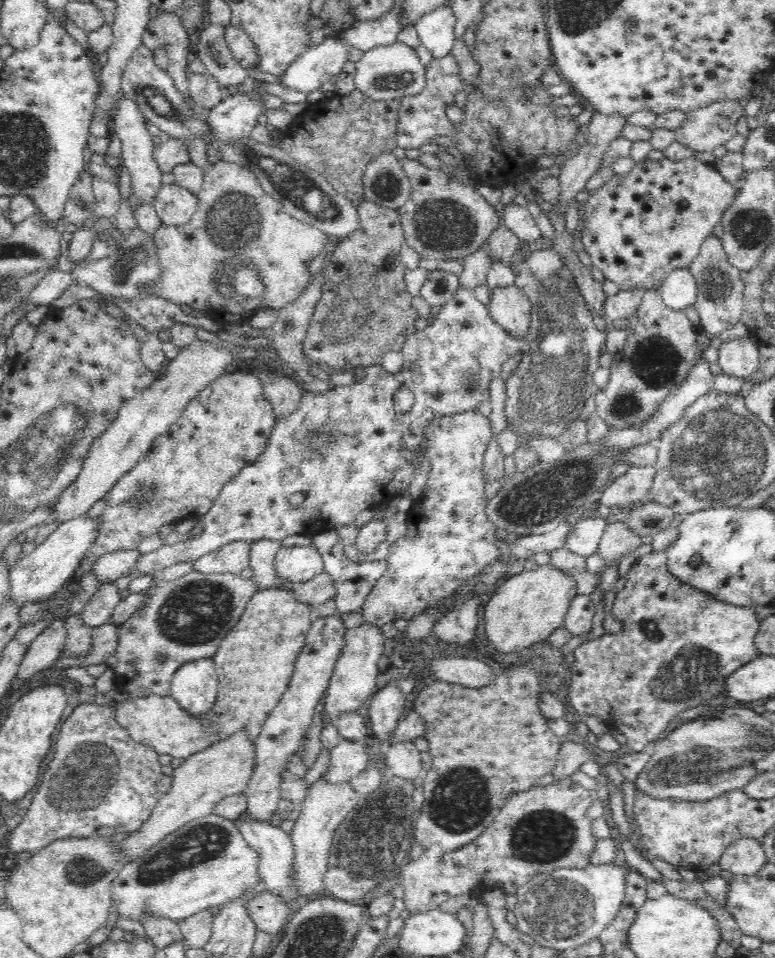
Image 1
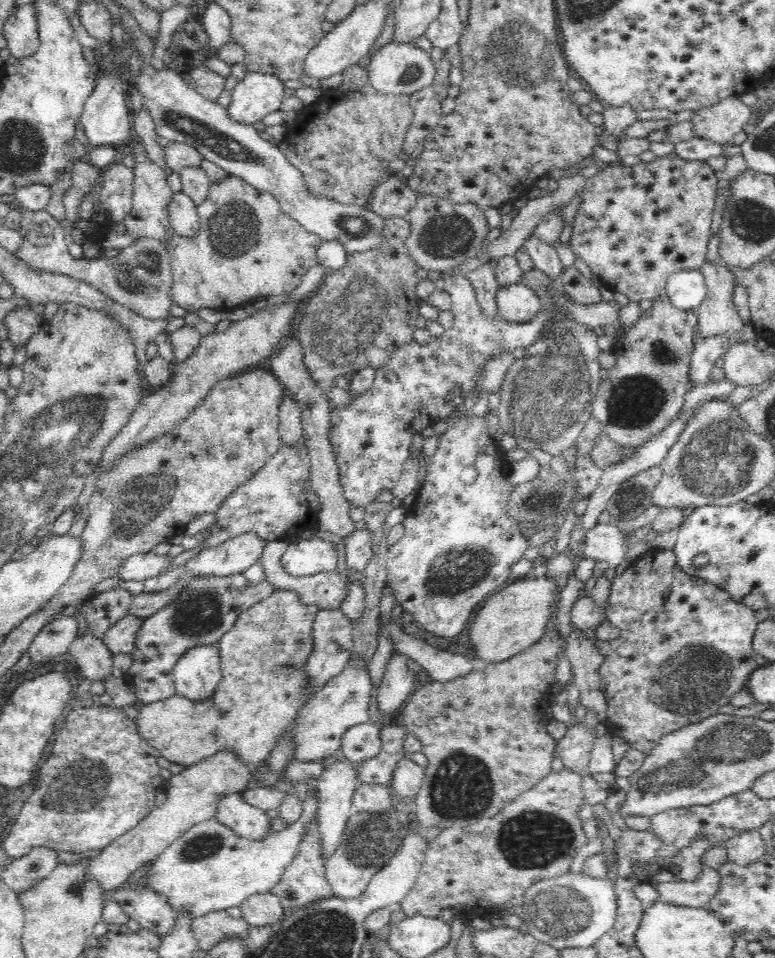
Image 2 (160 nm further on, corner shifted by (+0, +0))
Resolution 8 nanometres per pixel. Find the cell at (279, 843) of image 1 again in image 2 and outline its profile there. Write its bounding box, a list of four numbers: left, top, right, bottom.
[216,792,272,840]

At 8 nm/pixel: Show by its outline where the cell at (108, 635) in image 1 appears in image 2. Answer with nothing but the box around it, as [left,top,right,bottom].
[103,614,144,656]

